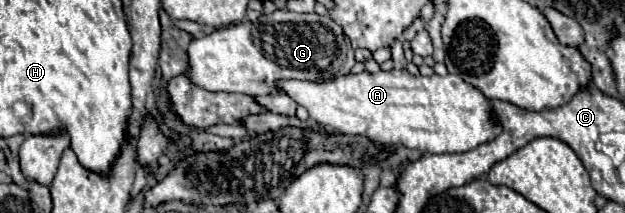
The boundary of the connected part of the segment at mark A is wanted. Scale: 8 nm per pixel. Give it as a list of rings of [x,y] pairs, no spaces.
[[[379,70],[377,74],[347,74],[343,78],[335,78],[325,84],[315,84],[315,82],[303,82],[303,80],[287,80],[279,82],[281,88],[299,104],[309,110],[309,116],[319,122],[325,128],[337,130],[341,134],[351,134],[351,136],[365,136],[375,144],[383,146],[407,146],[407,148],[417,148],[421,152],[467,152],[473,150],[475,146],[489,142],[499,134],[499,124],[491,118],[491,106],[489,100],[473,86],[463,82],[455,74],[447,76],[409,76],[407,72],[401,70],[391,70],[383,72]]]

